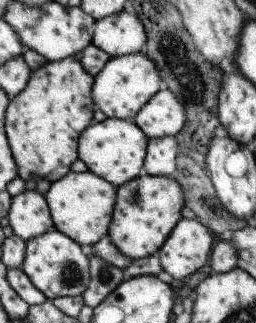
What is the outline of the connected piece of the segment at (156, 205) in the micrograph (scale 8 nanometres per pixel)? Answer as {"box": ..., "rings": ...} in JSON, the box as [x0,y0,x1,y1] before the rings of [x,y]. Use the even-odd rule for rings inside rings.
{"box":[107,174,184,261],"rings":[[[142,174],[117,189],[113,218],[107,235],[118,252],[131,261],[156,255],[174,226],[182,219],[184,194],[172,177]]]}

